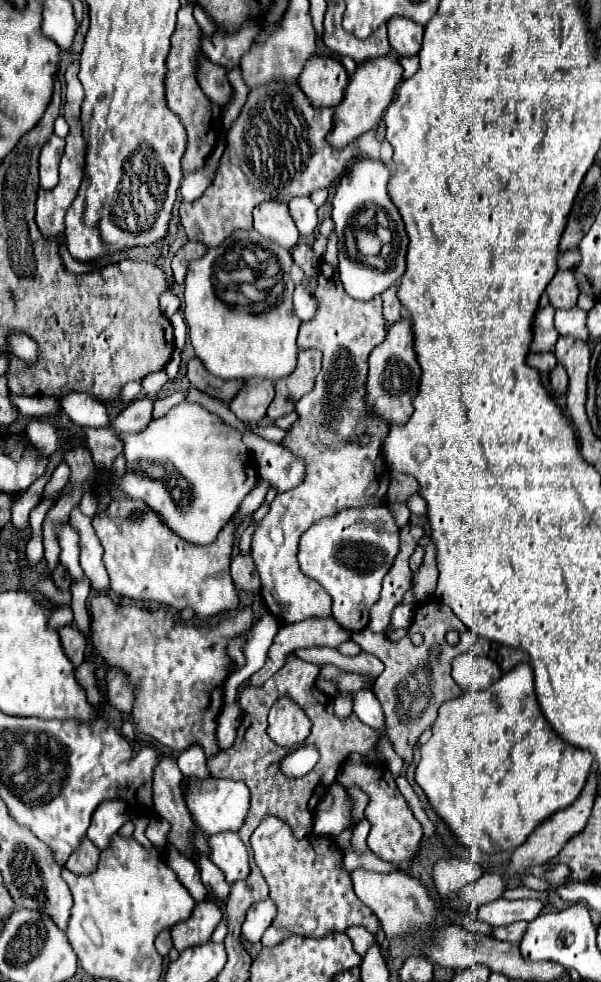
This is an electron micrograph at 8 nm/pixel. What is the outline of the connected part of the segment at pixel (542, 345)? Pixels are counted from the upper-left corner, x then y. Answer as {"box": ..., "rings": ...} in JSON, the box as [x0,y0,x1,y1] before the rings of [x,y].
{"box":[530,307,558,353],"rings":[[[544,307],[538,309],[534,315],[534,327],[532,327],[532,343],[530,343],[530,353],[542,353],[550,351],[558,339],[558,331],[554,327],[554,307]]]}

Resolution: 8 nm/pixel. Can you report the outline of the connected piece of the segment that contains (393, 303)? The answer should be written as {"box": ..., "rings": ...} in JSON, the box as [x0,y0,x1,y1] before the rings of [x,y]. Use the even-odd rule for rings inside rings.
{"box":[382,285,402,323],"rings":[[[398,285],[394,287],[388,287],[384,293],[382,293],[382,299],[384,299],[384,315],[386,315],[386,321],[388,323],[396,323],[400,319],[400,313],[402,313],[402,303],[398,299]]]}

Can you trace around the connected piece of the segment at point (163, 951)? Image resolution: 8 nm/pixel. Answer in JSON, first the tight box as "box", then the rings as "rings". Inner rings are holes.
{"box":[156,929,172,957],"rings":[[[162,929],[162,931],[158,933],[158,937],[156,937],[156,949],[158,949],[158,953],[160,953],[162,957],[166,957],[168,951],[172,949],[172,939],[170,939],[170,931],[168,931],[168,929]]]}

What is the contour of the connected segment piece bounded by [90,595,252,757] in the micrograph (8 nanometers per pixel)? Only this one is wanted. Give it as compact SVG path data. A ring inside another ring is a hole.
M108 595L92 599L92 645L110 667L120 667L136 687L134 721L136 727L170 747L184 751L192 743L202 743L206 755L218 753L216 717L222 709L222 685L228 675L226 641L248 629L252 611L238 609L234 617L216 627L194 627L174 619L166 609L146 611L136 605L116 607Z

